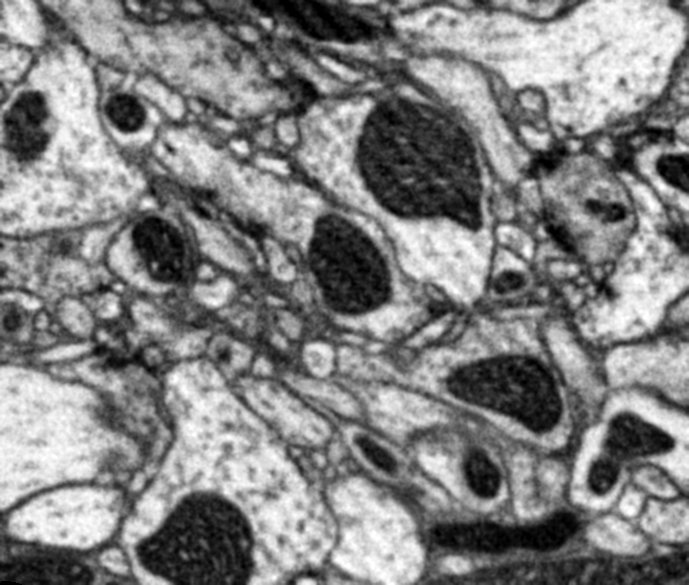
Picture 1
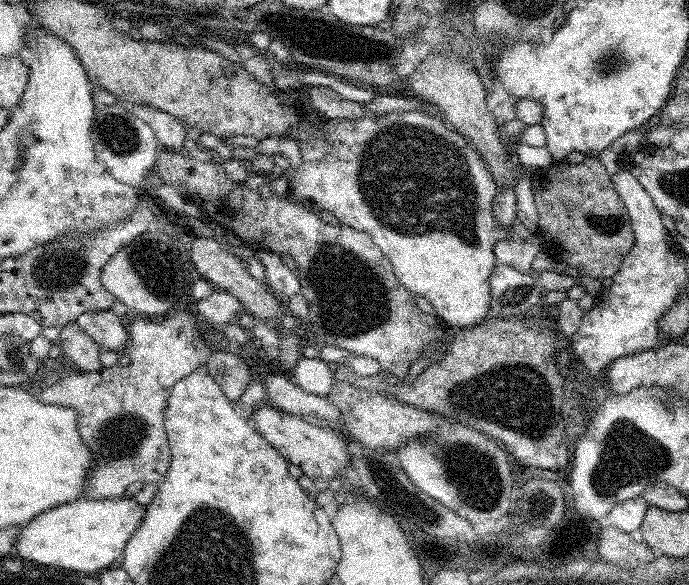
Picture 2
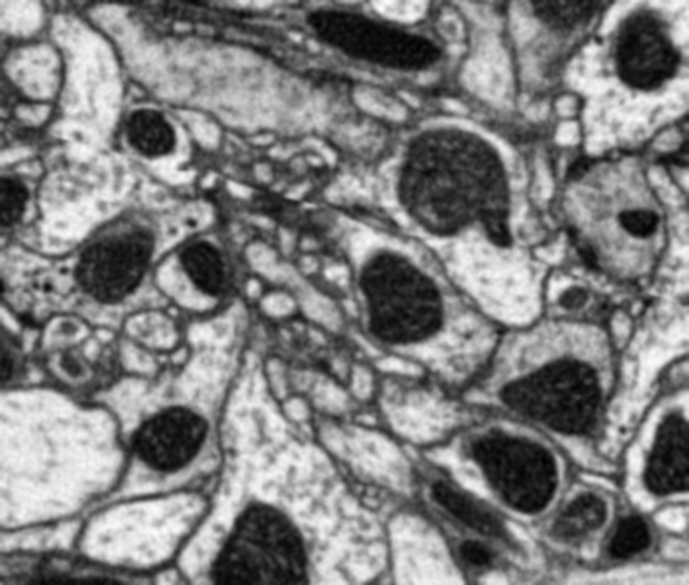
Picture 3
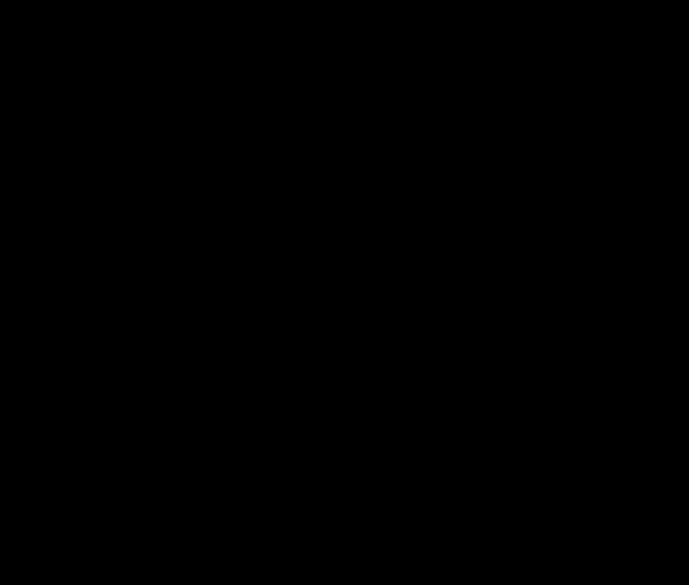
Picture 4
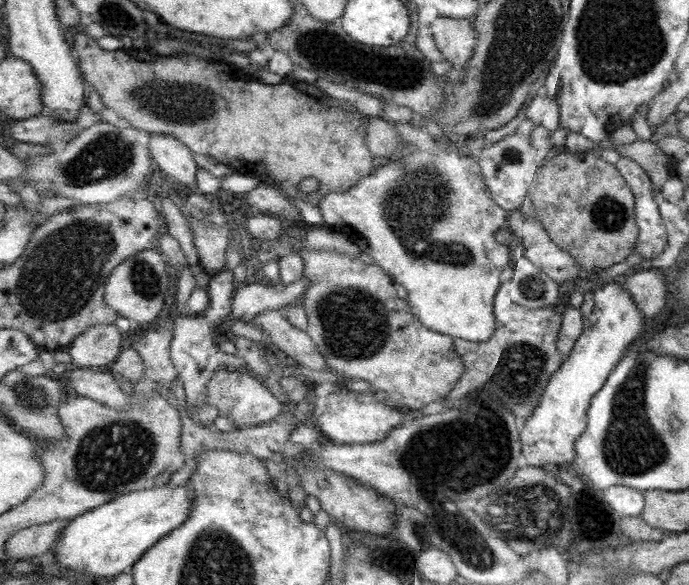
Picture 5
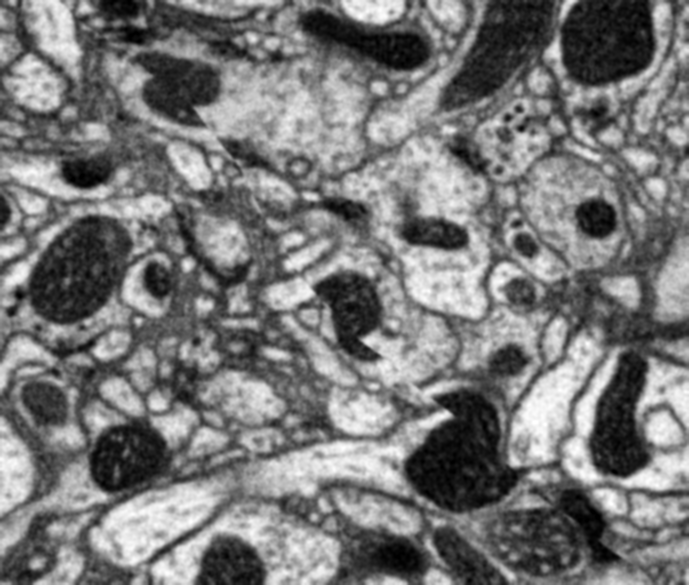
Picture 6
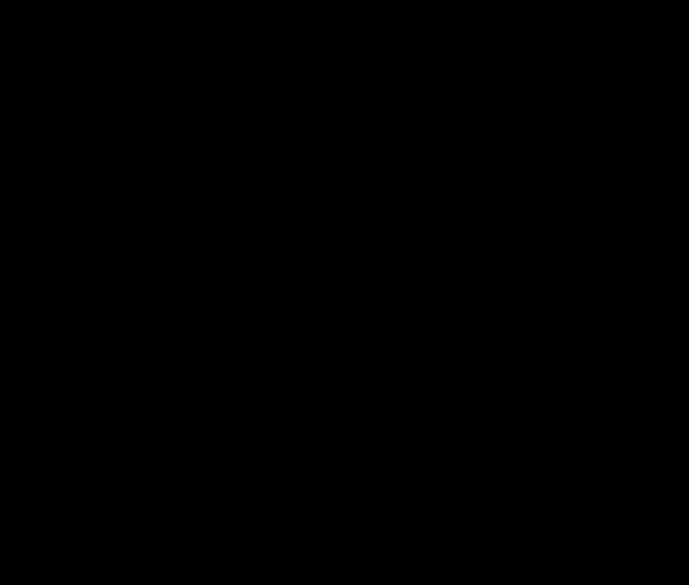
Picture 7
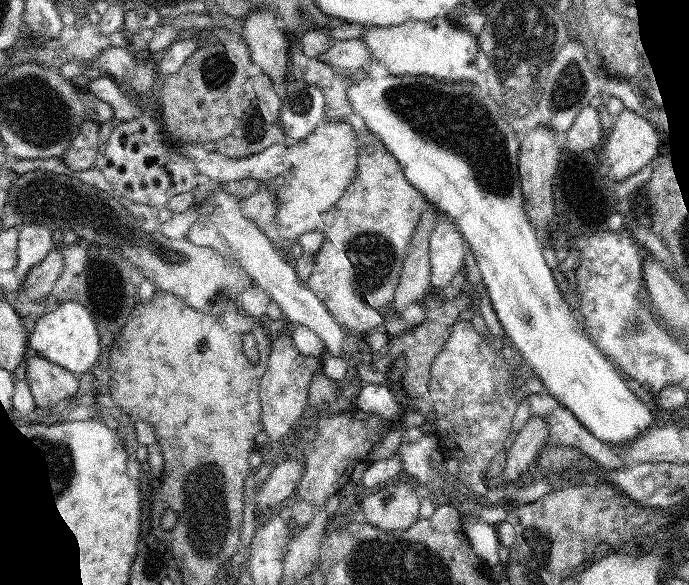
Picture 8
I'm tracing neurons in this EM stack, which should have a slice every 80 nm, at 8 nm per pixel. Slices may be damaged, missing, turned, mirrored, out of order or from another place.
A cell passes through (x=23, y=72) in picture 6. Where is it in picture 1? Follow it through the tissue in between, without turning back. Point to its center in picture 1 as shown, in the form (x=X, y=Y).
(x=0, y=62)

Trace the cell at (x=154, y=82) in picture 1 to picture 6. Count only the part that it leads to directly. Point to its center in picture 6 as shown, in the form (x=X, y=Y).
(x=189, y=161)

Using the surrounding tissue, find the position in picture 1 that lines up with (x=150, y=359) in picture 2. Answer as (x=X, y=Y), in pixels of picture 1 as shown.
(x=152, y=339)

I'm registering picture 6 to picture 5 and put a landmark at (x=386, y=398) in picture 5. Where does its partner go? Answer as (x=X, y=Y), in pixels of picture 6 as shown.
(x=399, y=396)

